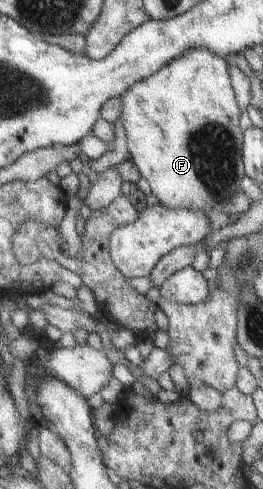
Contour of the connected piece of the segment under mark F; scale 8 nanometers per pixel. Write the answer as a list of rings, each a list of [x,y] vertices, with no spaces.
[[[192,47],[150,77],[136,81],[118,97],[118,120],[122,121],[130,160],[165,207],[207,212],[216,207],[220,209],[224,201],[241,191],[240,182],[245,176],[241,159],[243,130],[239,125],[241,111],[231,85],[229,67],[226,60],[210,49]]]

